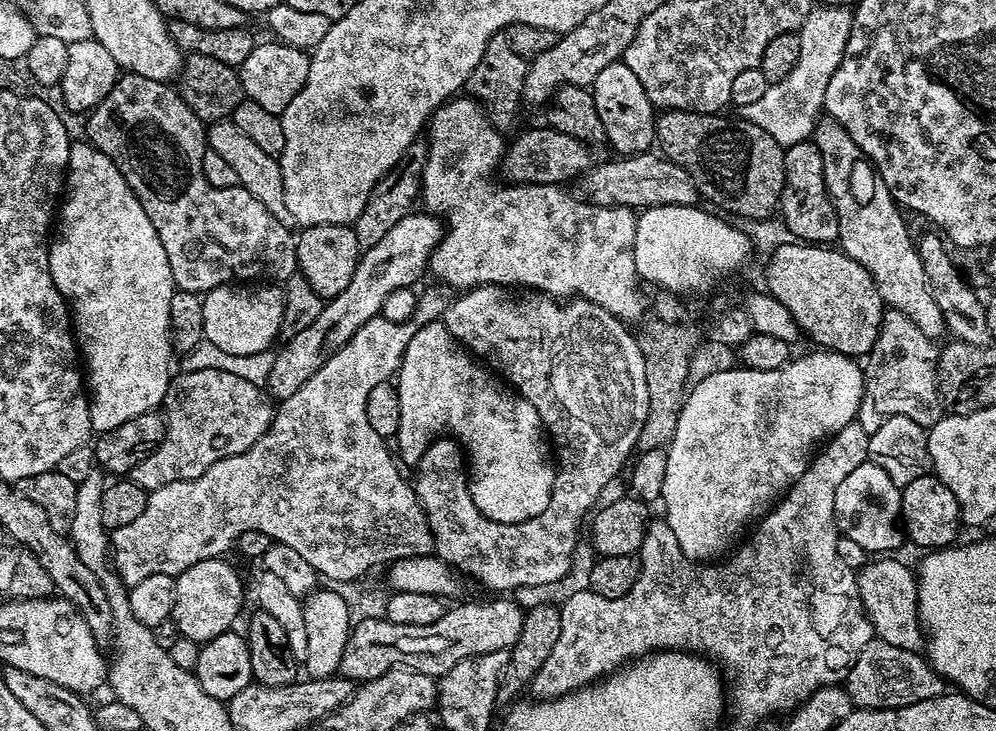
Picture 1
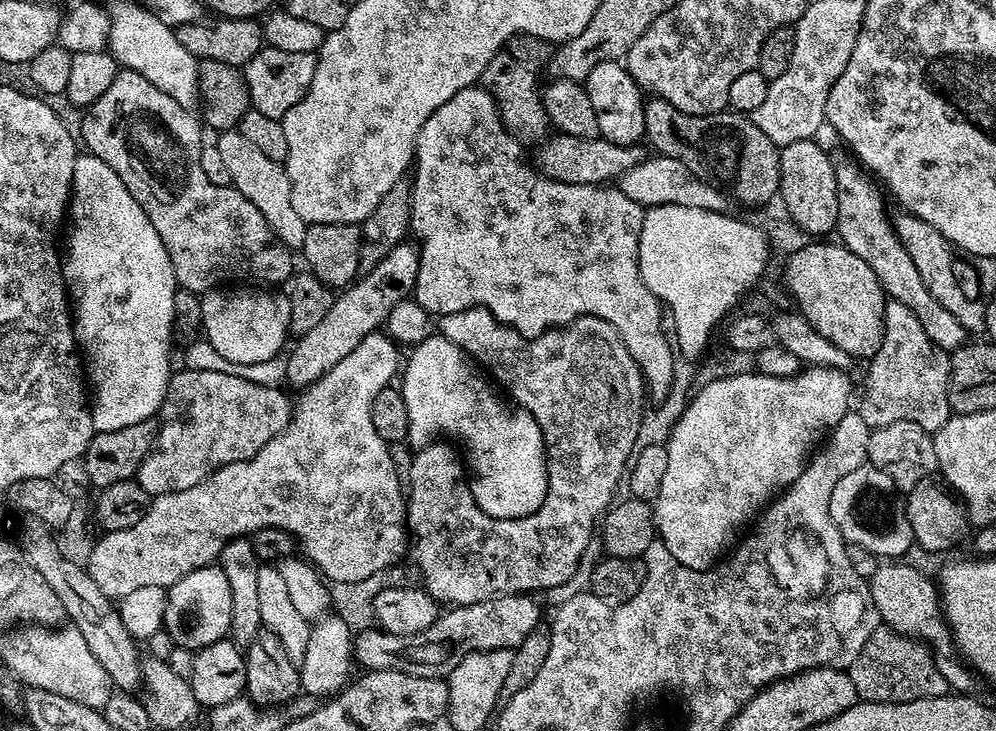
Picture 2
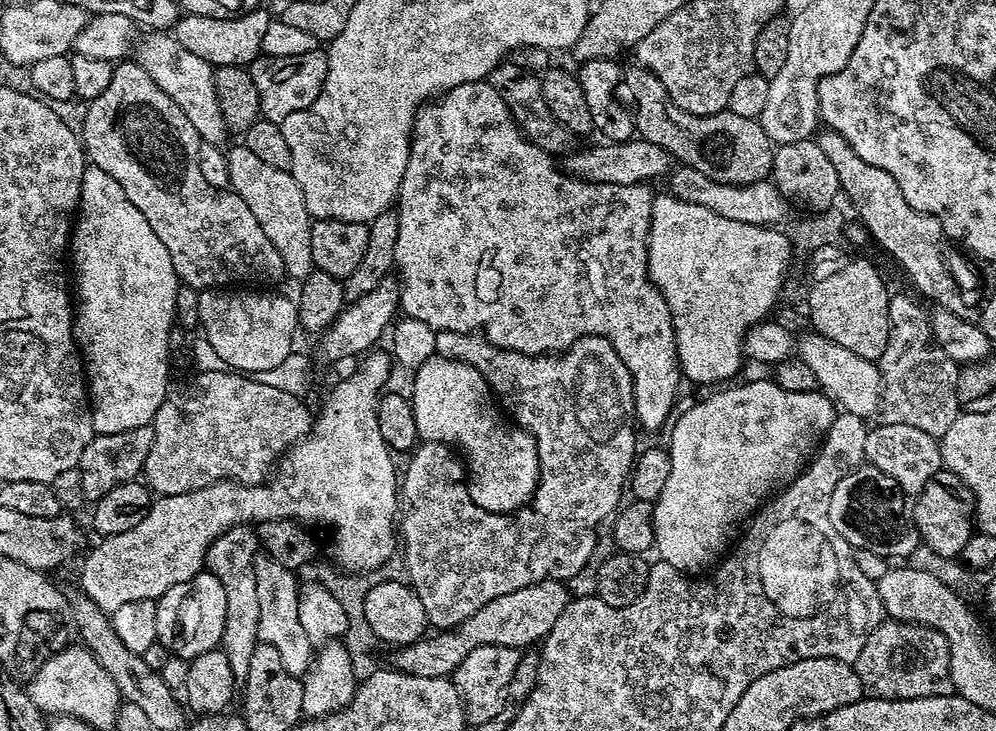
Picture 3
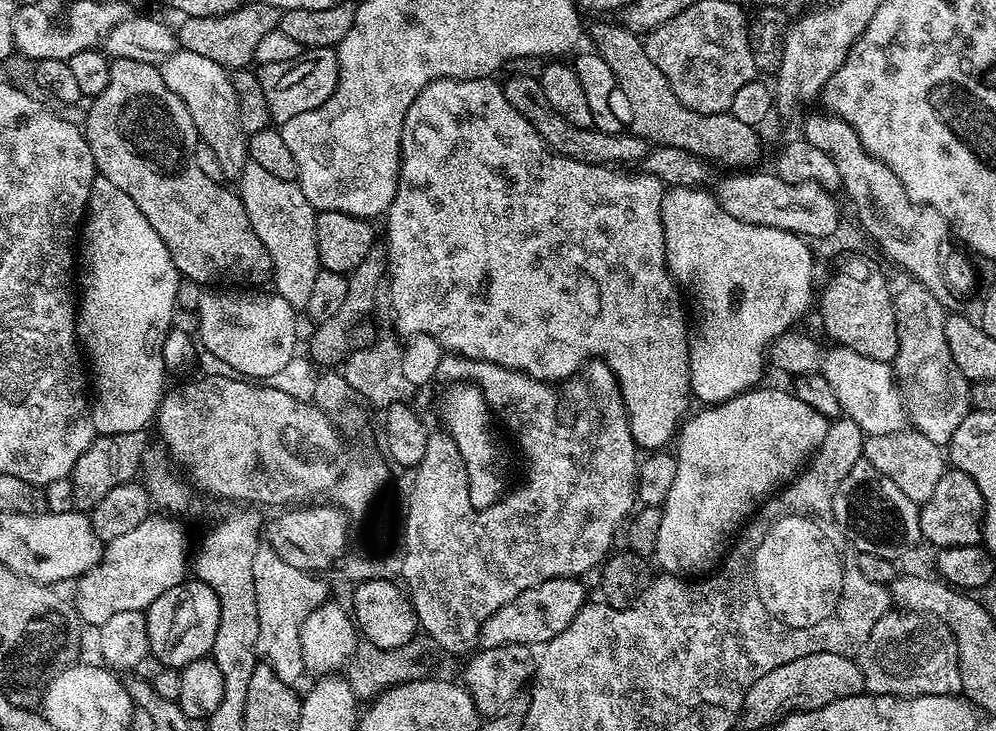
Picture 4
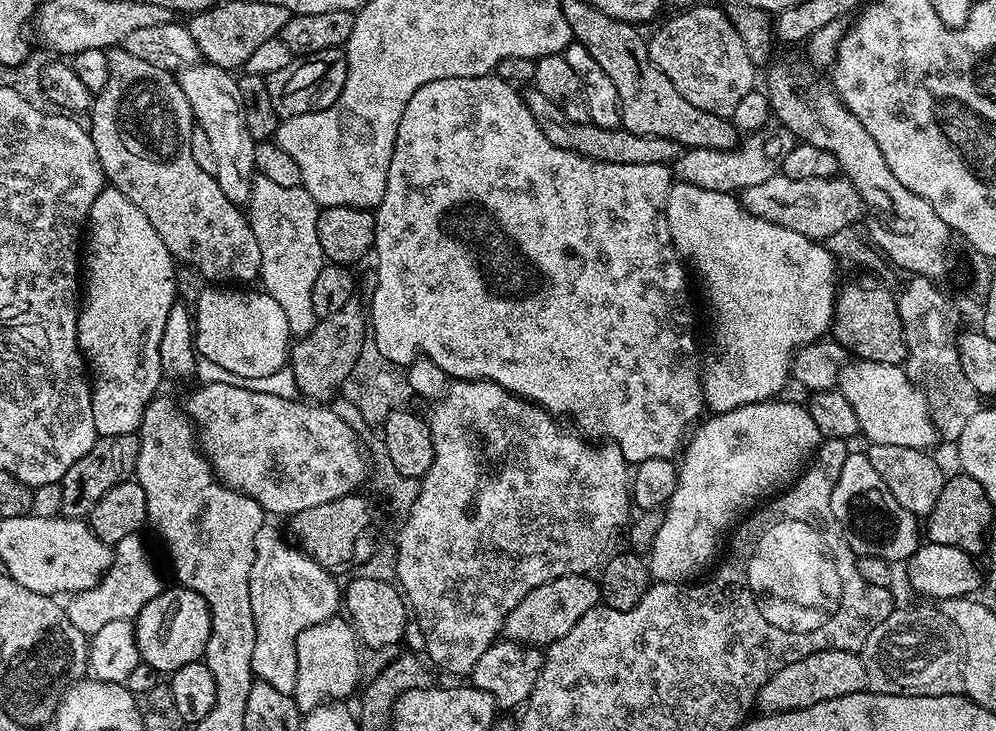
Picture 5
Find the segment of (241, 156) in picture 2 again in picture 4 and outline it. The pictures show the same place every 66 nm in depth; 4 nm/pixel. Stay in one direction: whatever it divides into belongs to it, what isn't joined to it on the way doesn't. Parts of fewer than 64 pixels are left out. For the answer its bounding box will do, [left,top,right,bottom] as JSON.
[238,162,322,309]

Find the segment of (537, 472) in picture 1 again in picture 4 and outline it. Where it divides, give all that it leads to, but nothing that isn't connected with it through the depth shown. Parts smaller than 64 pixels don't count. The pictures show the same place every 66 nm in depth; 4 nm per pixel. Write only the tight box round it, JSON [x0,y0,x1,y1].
[440,382,508,509]

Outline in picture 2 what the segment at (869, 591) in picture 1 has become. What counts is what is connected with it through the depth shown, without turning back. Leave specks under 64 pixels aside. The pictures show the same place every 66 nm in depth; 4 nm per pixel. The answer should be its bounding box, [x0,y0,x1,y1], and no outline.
[868,562,978,694]

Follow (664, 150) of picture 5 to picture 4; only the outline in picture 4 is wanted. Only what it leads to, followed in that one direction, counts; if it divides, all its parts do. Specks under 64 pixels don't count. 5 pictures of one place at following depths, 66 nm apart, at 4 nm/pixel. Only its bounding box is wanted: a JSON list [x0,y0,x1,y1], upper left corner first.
[502,75,650,166]

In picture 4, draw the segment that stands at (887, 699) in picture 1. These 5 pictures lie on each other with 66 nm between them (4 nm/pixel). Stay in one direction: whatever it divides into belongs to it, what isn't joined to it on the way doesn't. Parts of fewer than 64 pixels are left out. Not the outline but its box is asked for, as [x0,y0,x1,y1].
[858,610,964,696]

